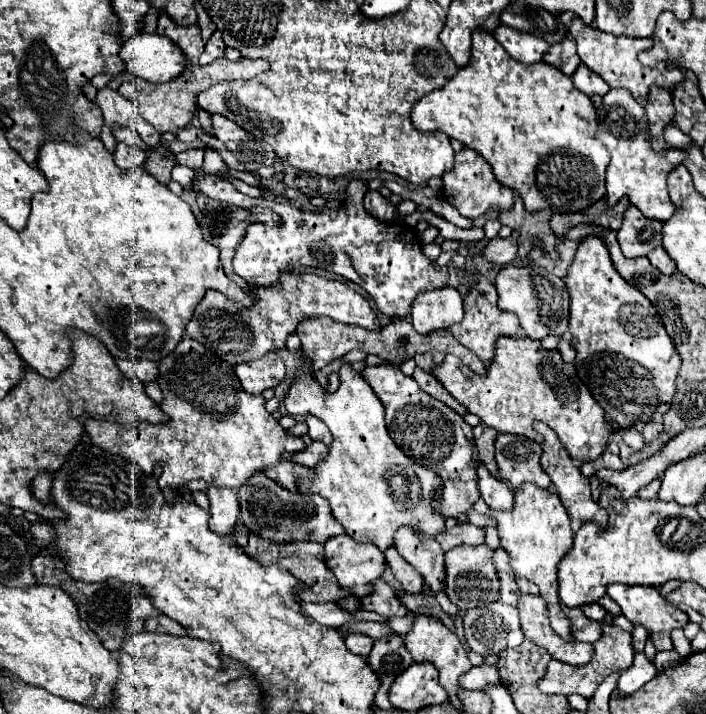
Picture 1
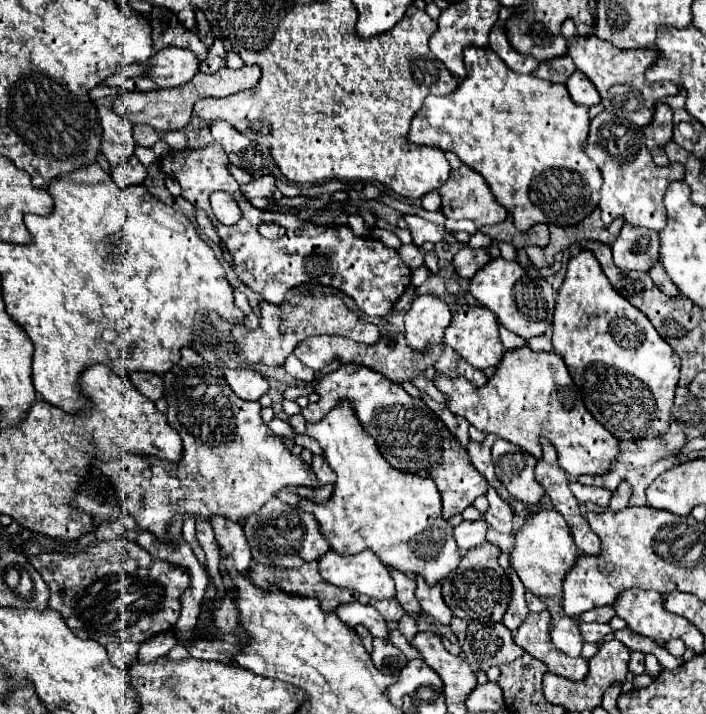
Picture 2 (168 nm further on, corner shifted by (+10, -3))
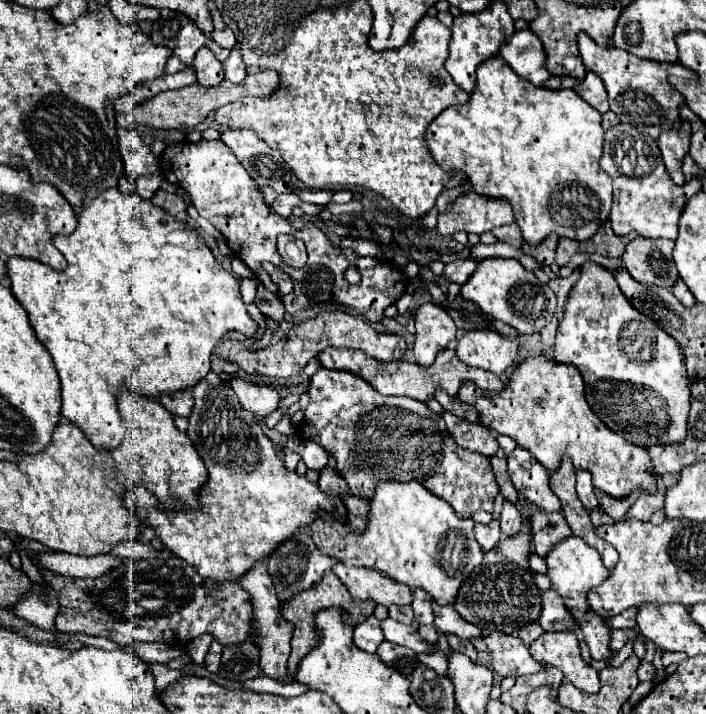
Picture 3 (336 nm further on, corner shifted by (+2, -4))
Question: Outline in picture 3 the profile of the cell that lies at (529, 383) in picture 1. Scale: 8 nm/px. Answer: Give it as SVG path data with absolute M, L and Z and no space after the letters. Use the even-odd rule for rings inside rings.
M545 356L525 358L517 364L501 392L485 392L467 380L461 384L457 398L475 406L479 422L485 428L513 438L517 446L529 450L551 472L565 456L573 462L575 470L591 472L595 488L615 498L629 496L633 488L645 488L649 492L655 490L647 450L629 444L619 434L613 434L613 430L597 418L585 400L583 378L573 364L559 364Z

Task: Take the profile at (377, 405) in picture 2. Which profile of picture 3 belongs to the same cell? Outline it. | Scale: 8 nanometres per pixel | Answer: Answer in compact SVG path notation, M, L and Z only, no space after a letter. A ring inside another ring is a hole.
M325 370L311 378L309 384L311 402L305 408L305 420L299 428L301 438L313 440L321 444L327 452L331 452L337 460L337 472L347 480L349 492L361 498L369 498L377 480L421 480L431 492L447 500L459 518L471 518L477 510L493 512L493 500L499 492L499 484L495 482L489 458L479 452L469 452L459 448L453 438L449 436L441 414L435 414L427 408L425 402L415 398L397 398L397 396L383 396L371 384L367 384L361 376L343 370Z

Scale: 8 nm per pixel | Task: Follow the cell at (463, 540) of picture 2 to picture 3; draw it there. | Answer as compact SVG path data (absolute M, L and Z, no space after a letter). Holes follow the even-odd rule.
M491 520L489 524L475 524L475 538L479 542L479 546L487 552L491 550L499 538L501 538L501 530L499 530L499 520Z

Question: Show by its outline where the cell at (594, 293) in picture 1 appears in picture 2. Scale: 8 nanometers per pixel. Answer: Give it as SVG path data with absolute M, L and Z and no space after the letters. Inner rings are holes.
M581 251L571 257L565 281L557 291L555 315L551 325L553 351L563 357L589 413L621 441L643 439L647 435L661 435L669 429L675 387L679 381L679 357L669 343L661 339L651 321L633 307L627 299L613 291L609 279L591 251Z

